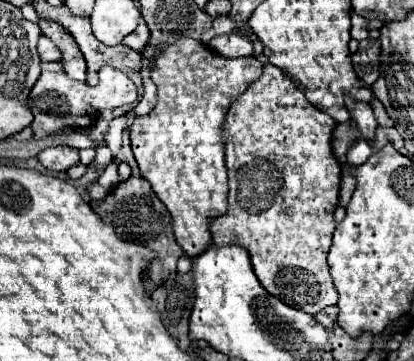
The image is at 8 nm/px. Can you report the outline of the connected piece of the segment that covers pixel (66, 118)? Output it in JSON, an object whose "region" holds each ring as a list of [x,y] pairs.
{"region":[[[43,62],[41,76],[31,88],[27,98],[27,106],[33,112],[31,130],[35,138],[45,138],[53,130],[61,128],[83,128],[91,126],[97,118],[97,112],[103,108],[117,108],[123,104],[133,104],[137,98],[135,84],[119,70],[104,66],[99,72],[99,83],[96,86],[87,86],[85,82],[75,82],[63,74],[63,66],[59,62]]]}

